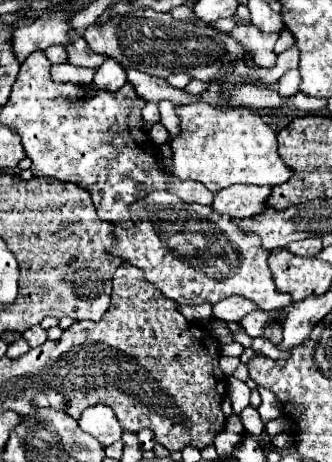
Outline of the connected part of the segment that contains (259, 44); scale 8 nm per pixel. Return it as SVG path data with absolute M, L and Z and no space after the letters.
M234 19L236 27L230 31L234 39L240 39L248 51L252 51L256 65L260 67L274 67L276 65L276 55L274 55L274 43L280 37L280 31L264 33L258 27L254 27L250 21Z

